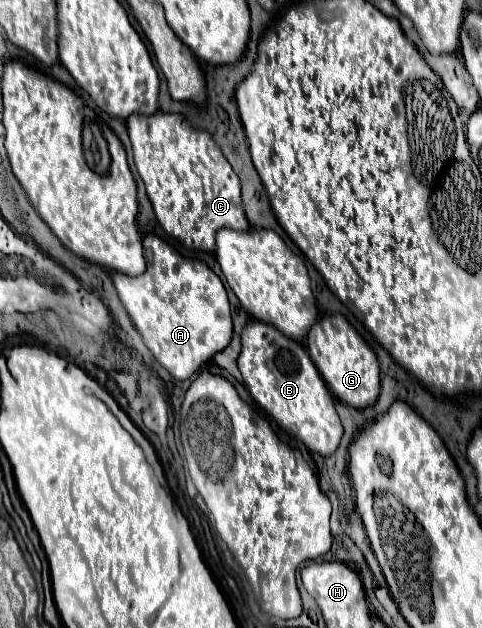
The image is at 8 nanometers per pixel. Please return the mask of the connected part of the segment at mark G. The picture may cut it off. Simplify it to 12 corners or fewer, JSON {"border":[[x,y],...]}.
{"border":[[343,318],[315,324],[307,352],[343,404],[379,396],[375,352]]}

